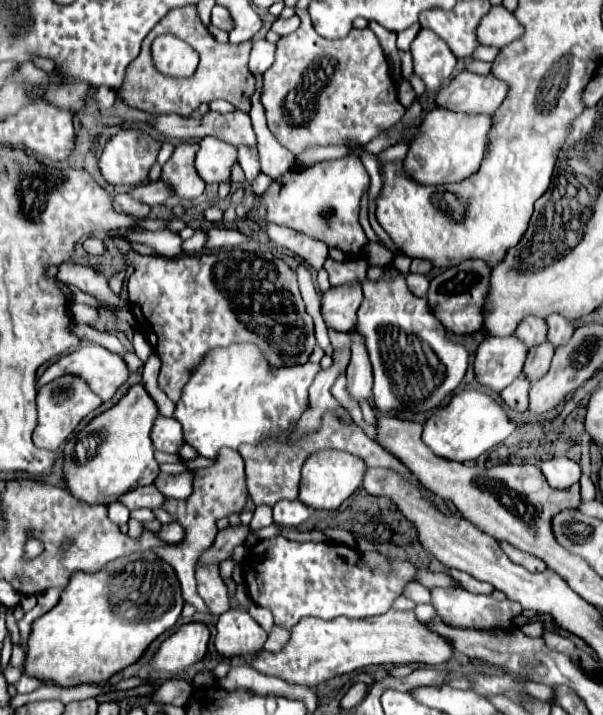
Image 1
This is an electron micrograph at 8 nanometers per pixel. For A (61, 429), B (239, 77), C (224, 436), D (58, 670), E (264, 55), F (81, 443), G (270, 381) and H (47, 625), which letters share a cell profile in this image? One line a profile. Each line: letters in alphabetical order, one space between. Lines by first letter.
A
B
C G
D H
E
F

